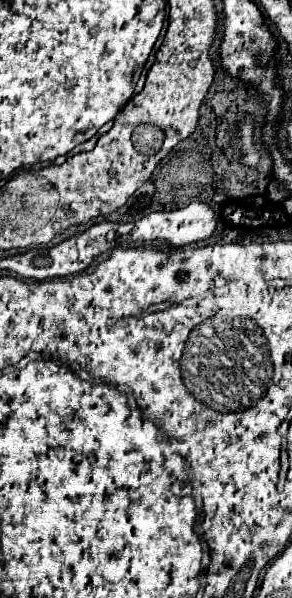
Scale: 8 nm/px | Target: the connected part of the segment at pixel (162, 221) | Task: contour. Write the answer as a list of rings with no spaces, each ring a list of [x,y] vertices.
[[[196,201],[176,211],[146,215],[130,231],[130,239],[134,241],[164,239],[172,247],[182,247],[212,237],[214,229],[216,217],[212,207]]]

